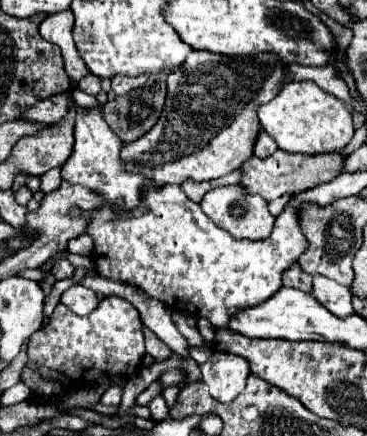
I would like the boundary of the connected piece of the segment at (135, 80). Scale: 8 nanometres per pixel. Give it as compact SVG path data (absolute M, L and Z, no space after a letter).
M115 75L111 79L111 89L115 91L115 95L125 95L131 89L141 87L147 81L147 75L139 75L139 77L127 77L127 75Z

